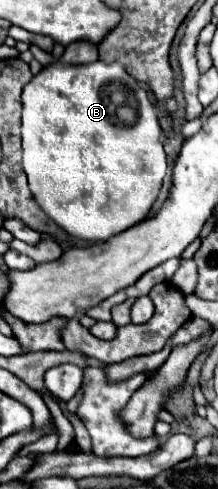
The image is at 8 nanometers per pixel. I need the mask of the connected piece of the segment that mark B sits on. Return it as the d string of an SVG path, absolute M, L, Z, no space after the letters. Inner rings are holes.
M53 62L49 66L45 66L39 74L33 76L33 80L29 80L29 84L25 86L21 94L22 101L22 118L21 118L21 139L22 139L22 166L25 168L25 174L29 178L29 190L35 196L35 200L41 204L41 208L49 214L49 218L53 218L65 232L69 232L71 236L79 238L79 240L107 240L131 226L135 226L137 222L141 222L147 212L151 210L159 190L161 190L161 182L167 170L167 160L165 160L165 150L163 150L163 132L157 120L157 112L155 106L149 100L147 90L143 90L139 86L139 82L125 72L123 64L119 62L91 62L91 64L65 64L65 62Z

